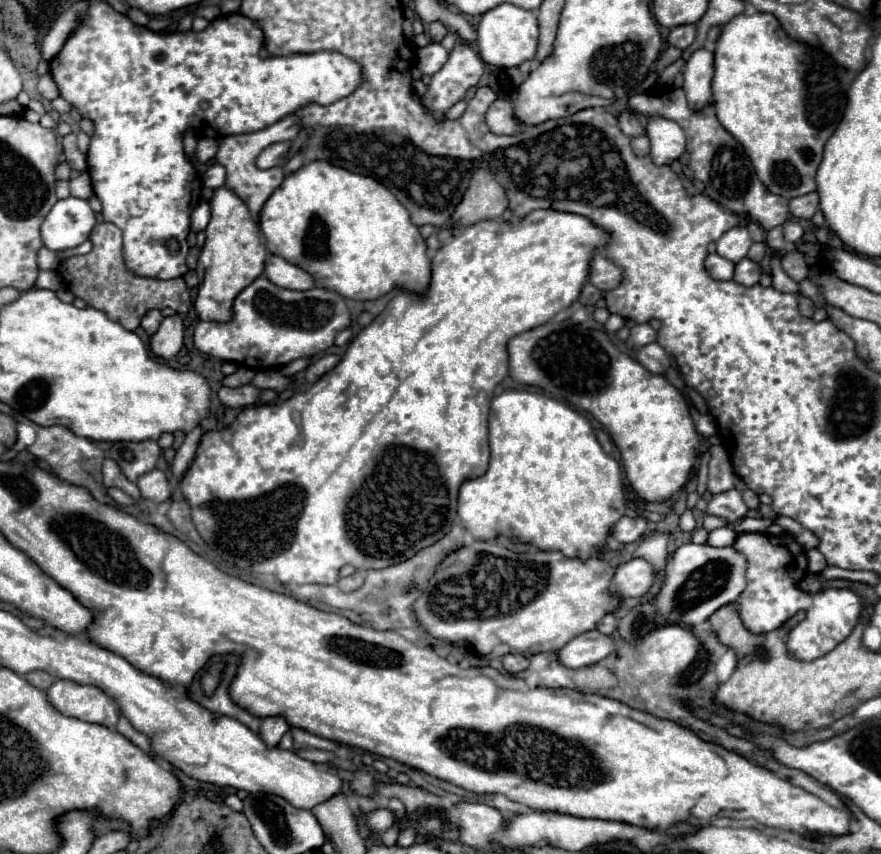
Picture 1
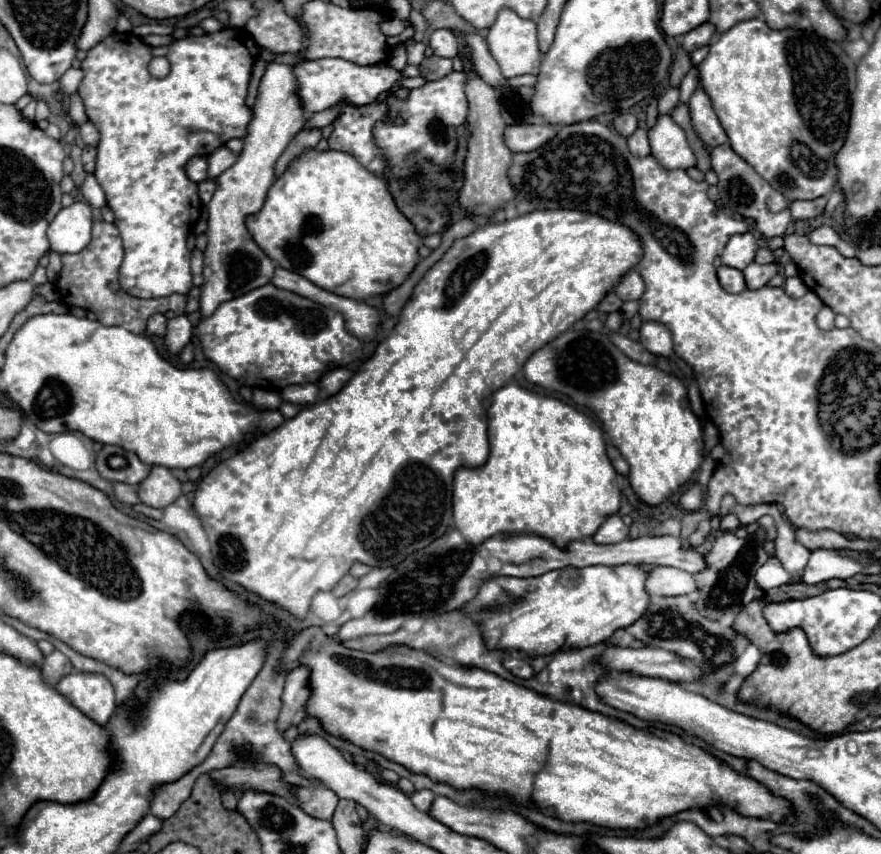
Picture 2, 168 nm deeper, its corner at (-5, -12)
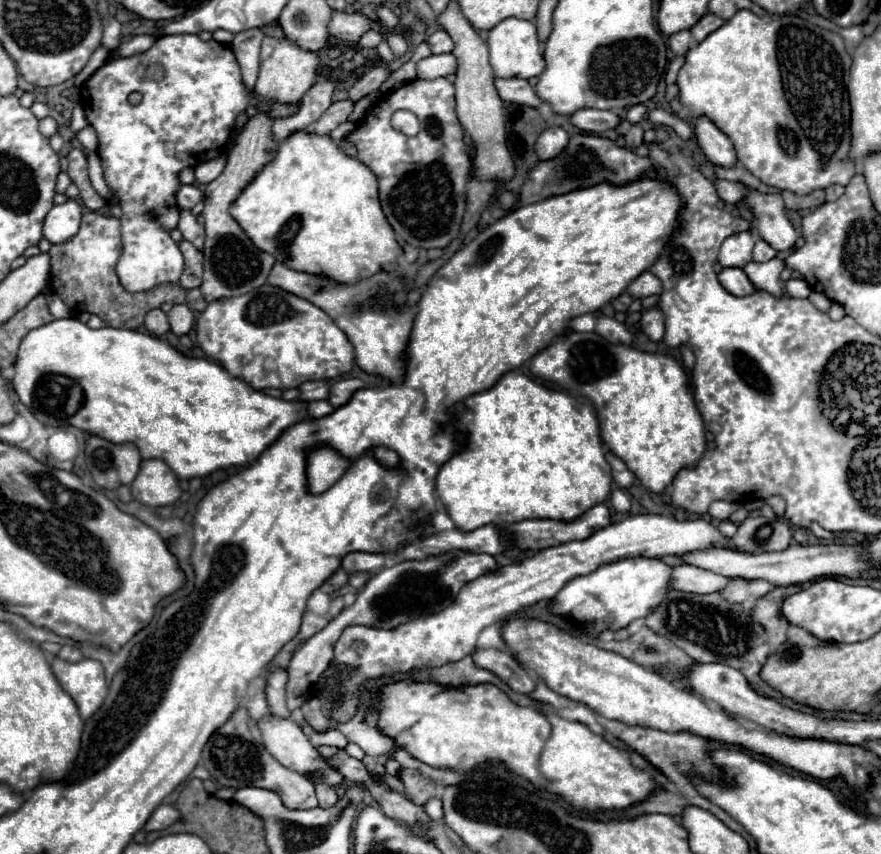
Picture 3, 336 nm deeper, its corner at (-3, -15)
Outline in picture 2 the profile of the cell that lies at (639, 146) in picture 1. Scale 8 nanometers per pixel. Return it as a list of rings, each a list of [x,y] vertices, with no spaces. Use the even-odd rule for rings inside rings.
[[[637,129],[633,135],[627,137],[627,145],[631,149],[631,153],[635,153],[637,157],[645,157],[651,153],[649,149],[649,141],[647,141],[647,131],[645,129]]]

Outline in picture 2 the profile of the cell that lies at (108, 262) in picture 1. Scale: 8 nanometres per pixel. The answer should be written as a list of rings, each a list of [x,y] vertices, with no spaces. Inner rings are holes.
[[[95,221],[91,243],[79,253],[61,255],[63,269],[55,283],[57,293],[67,305],[93,311],[103,325],[123,325],[125,329],[131,329],[133,333],[143,333],[147,317],[151,317],[153,313],[165,313],[165,311],[175,311],[177,315],[185,313],[185,303],[187,303],[185,295],[169,295],[169,297],[159,297],[159,299],[137,299],[137,297],[127,295],[119,287],[121,259],[123,259],[123,245],[121,245],[119,229],[115,227],[115,223]]]

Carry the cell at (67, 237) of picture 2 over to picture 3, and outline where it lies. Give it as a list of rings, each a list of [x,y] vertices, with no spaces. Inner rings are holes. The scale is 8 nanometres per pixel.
[[[67,200],[65,204],[53,206],[45,216],[43,236],[51,244],[65,244],[65,240],[71,240],[79,232],[81,216],[83,208],[75,200]]]

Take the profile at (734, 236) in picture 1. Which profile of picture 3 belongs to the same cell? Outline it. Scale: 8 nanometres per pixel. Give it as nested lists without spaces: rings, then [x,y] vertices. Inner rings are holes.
[[[739,232],[729,236],[719,250],[719,264],[721,266],[733,266],[733,268],[743,268],[747,262],[751,262],[753,254],[753,236],[751,232]]]

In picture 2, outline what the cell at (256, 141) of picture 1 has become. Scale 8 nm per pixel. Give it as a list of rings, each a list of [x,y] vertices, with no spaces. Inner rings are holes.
[[[337,103],[337,105],[333,105],[333,107],[325,109],[325,111],[319,111],[319,113],[309,115],[307,121],[305,121],[305,129],[313,129],[313,127],[323,129],[323,127],[327,127],[329,123],[333,123],[333,121],[337,119],[337,115],[339,115],[339,111],[341,111],[343,105],[345,105],[345,103]]]

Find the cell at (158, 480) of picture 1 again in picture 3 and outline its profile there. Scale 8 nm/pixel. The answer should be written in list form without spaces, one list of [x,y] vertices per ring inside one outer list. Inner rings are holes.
[[[143,460],[137,478],[131,484],[131,494],[141,504],[151,508],[171,506],[179,500],[181,488],[177,476],[163,460]]]

